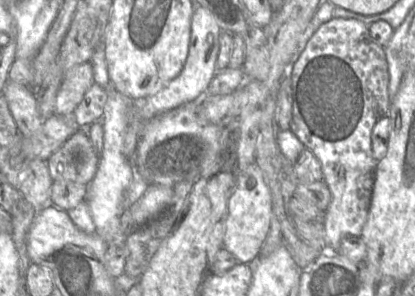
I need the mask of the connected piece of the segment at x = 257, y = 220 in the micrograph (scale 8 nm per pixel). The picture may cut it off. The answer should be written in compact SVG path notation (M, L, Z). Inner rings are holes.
M256 162L251 163L239 176L236 186L228 200L223 247L232 253L239 263L253 264L268 234L271 221L271 193L263 173Z

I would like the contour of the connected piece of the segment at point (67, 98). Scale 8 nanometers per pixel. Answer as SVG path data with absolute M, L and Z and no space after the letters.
M90 61L66 71L56 96L53 115L71 115L94 82Z

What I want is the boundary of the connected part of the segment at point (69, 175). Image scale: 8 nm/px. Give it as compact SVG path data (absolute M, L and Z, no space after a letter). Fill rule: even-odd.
M78 128L46 161L52 180L66 180L89 185L99 165L100 157L95 152L86 130Z

